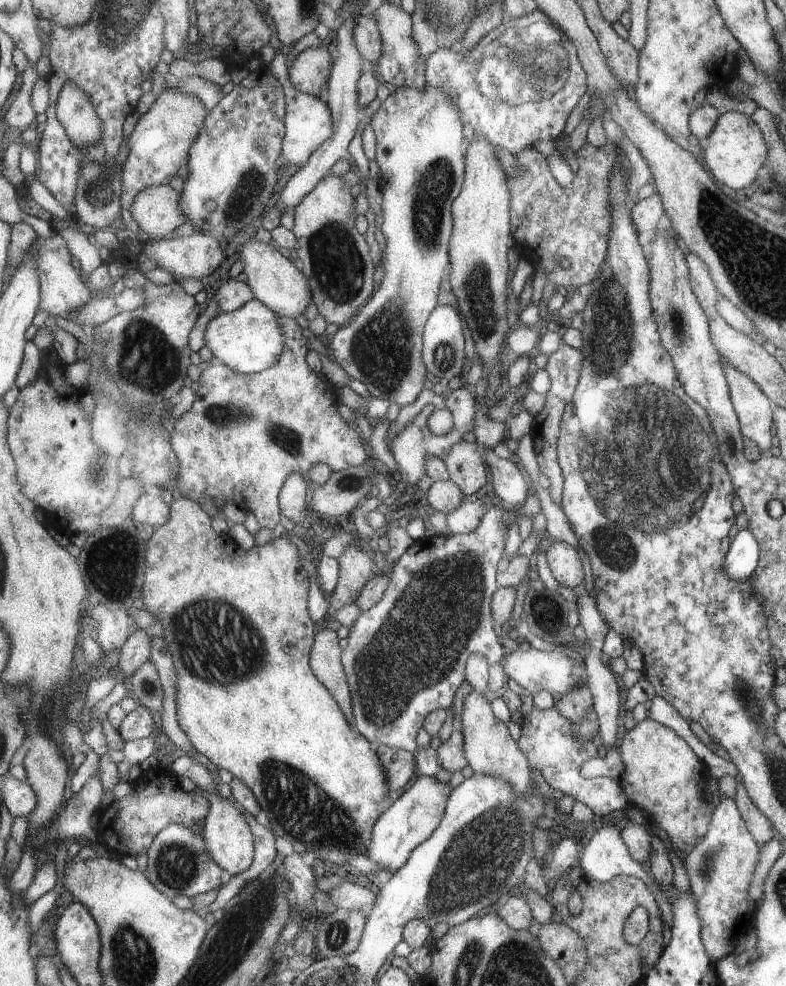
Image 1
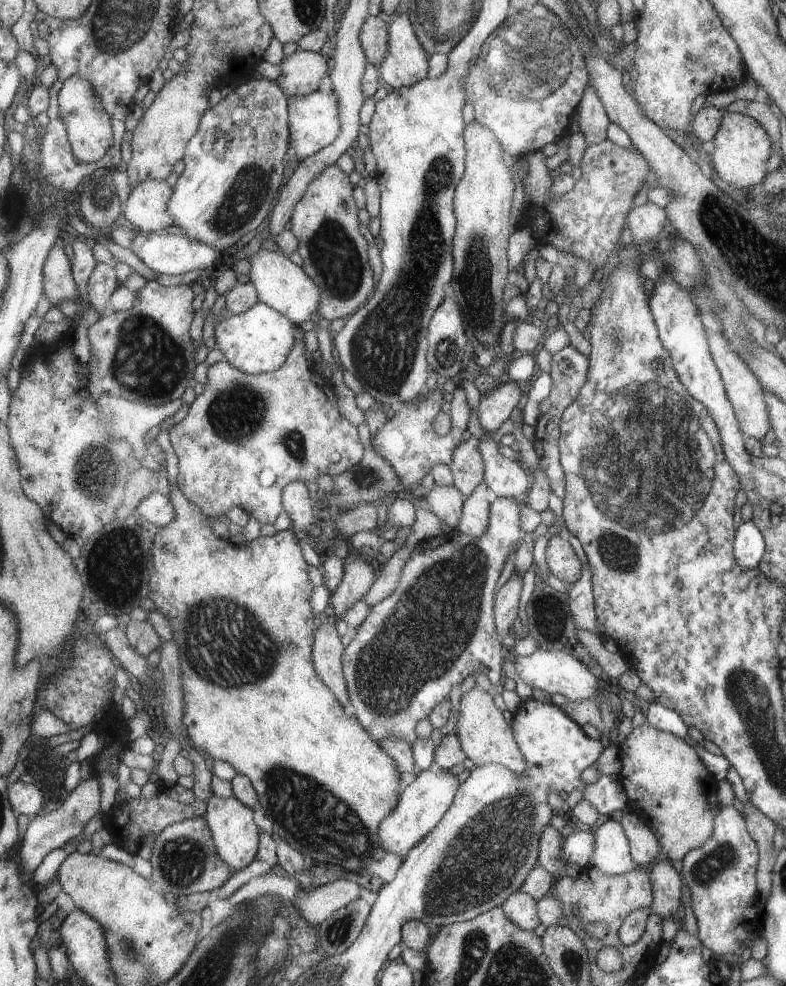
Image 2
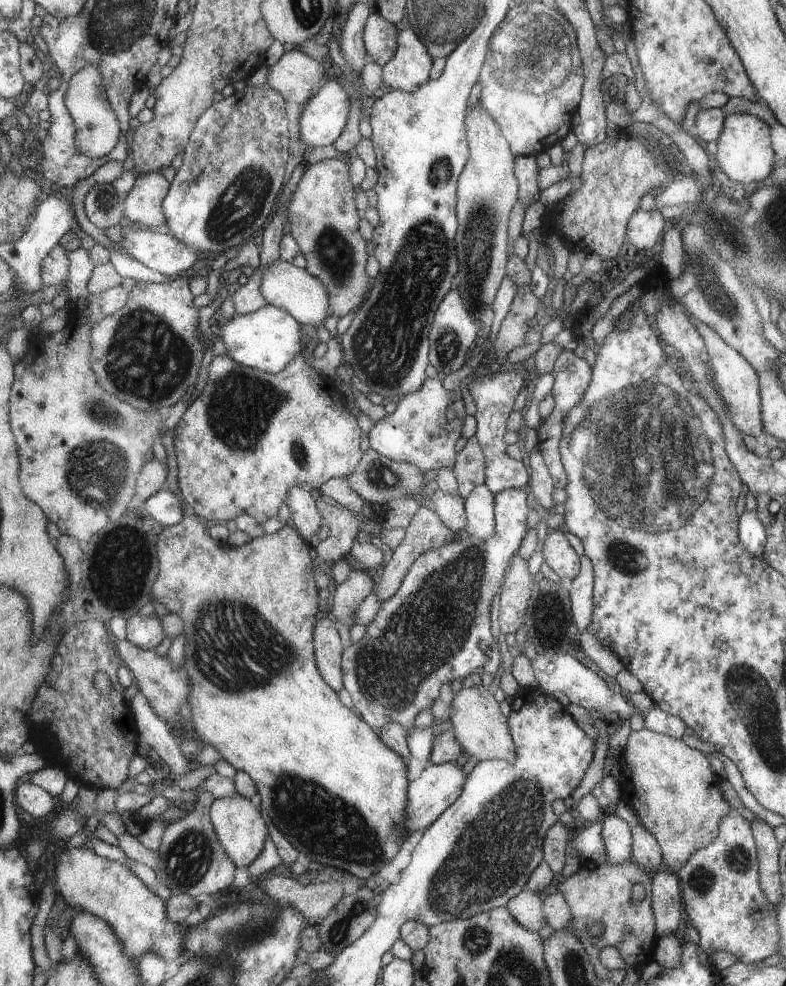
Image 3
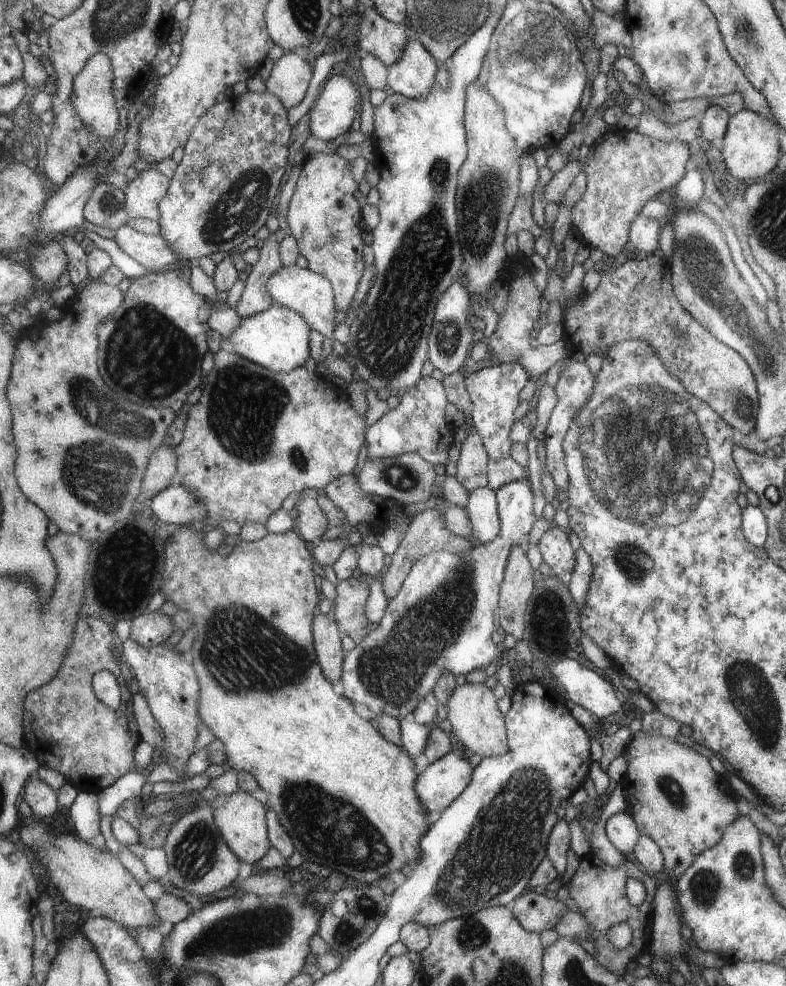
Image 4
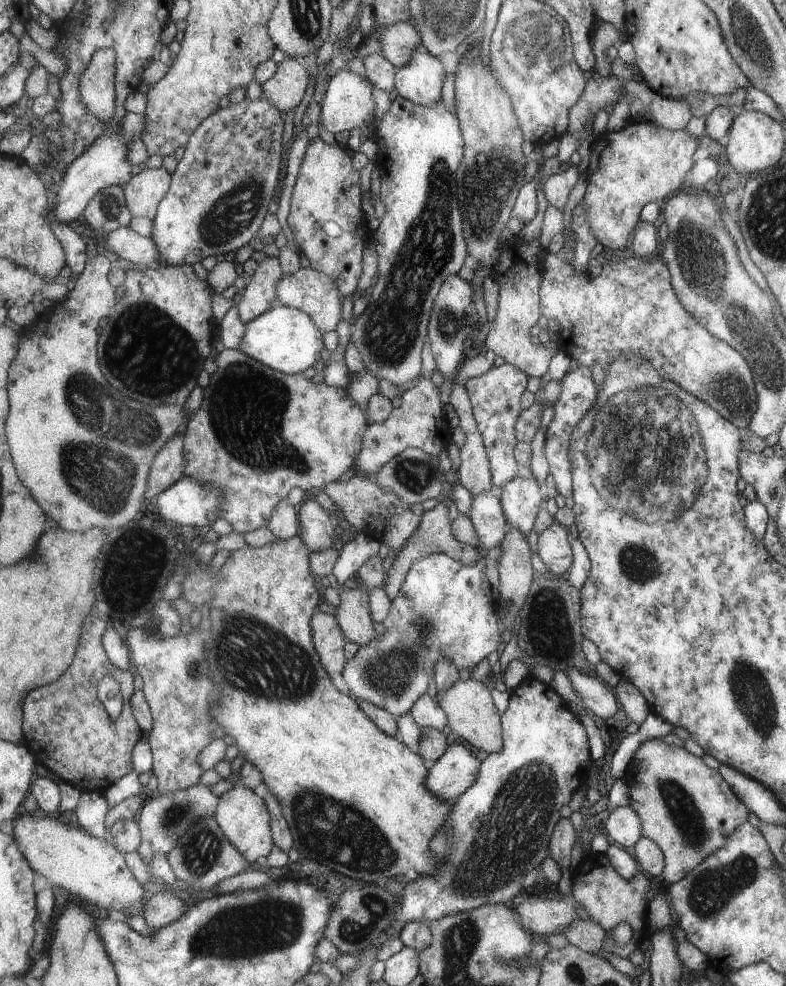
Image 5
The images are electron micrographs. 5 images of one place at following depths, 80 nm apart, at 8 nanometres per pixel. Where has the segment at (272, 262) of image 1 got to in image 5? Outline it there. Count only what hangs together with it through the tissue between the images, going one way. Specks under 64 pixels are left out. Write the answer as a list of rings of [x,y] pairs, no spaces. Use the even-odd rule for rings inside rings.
[[[300,268],[295,274],[287,275],[277,283],[278,302],[304,310],[323,332],[331,332],[341,322],[343,310],[342,294],[337,283],[329,275],[313,268]]]

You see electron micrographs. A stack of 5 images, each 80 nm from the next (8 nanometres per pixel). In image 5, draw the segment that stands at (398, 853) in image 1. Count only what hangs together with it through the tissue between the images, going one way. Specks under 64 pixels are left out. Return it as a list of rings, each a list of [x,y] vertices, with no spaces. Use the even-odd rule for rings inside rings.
[[[465,743],[451,744],[429,769],[425,786],[444,801],[455,801],[476,781],[481,762]]]

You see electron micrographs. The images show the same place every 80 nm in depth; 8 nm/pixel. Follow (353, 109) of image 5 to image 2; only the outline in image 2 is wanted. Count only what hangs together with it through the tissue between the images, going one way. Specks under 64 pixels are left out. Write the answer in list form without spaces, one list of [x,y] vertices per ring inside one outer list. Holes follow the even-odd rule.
[[[332,89],[329,93],[317,91],[306,97],[294,97],[293,99],[289,97],[288,106],[291,114],[289,122],[289,130],[292,135],[291,146],[301,161],[333,144],[341,134],[339,99]]]

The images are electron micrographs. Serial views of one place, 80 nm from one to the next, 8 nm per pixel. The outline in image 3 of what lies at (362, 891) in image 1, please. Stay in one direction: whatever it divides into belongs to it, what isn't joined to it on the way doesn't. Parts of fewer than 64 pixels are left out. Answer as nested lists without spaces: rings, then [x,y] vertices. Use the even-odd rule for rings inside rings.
[[[266,875],[255,884],[271,899],[278,902],[286,901],[297,907],[297,910],[305,915],[308,924],[313,926],[319,926],[331,909],[346,895],[343,892],[342,881],[299,884],[285,876]]]

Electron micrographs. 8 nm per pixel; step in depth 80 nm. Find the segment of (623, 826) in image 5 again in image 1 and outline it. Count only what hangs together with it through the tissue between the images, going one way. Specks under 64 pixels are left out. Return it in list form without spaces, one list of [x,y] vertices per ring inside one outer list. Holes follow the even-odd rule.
[[[605,824],[597,829],[589,838],[587,844],[582,848],[581,856],[577,861],[582,870],[583,879],[593,879],[597,882],[605,882],[617,875],[629,875],[641,879],[651,893],[653,893],[655,903],[659,908],[659,913],[661,913],[661,921],[664,925],[671,926],[673,915],[669,899],[663,891],[658,889],[652,878],[647,876],[647,874],[641,869],[642,864],[631,858],[627,846],[625,846],[625,843],[621,838],[620,831],[617,830],[614,825]],[[657,894],[659,894],[659,896],[657,896]]]

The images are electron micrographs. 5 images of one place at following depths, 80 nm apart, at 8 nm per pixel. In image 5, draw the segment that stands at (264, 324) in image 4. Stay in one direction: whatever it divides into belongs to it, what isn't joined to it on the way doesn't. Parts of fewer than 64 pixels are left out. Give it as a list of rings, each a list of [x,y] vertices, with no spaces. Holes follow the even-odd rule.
[[[279,303],[247,324],[247,332],[241,340],[239,350],[279,372],[299,374],[313,366],[317,358],[327,356],[329,351],[323,333],[304,310]]]

